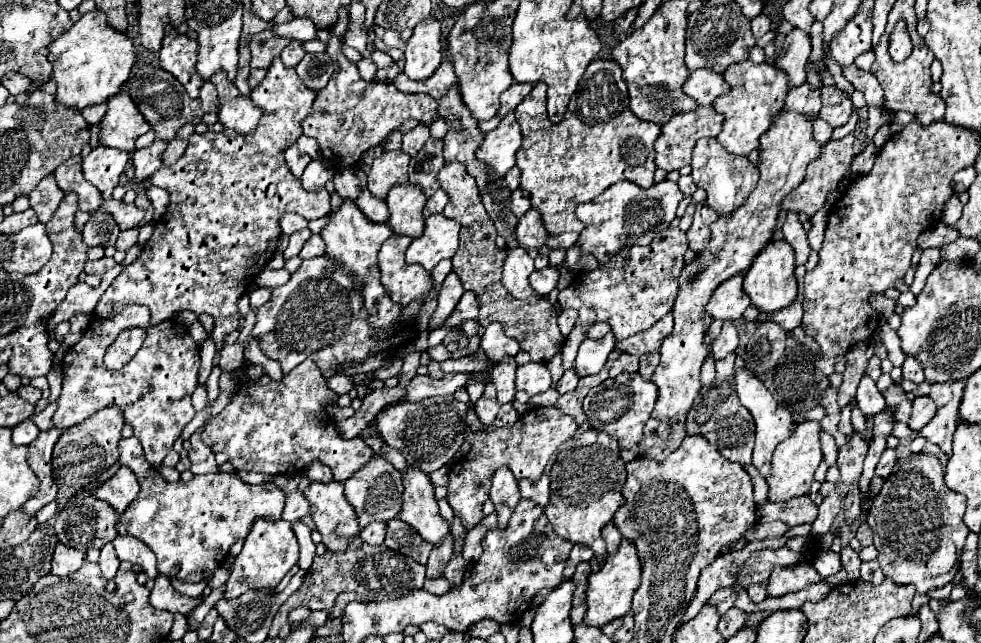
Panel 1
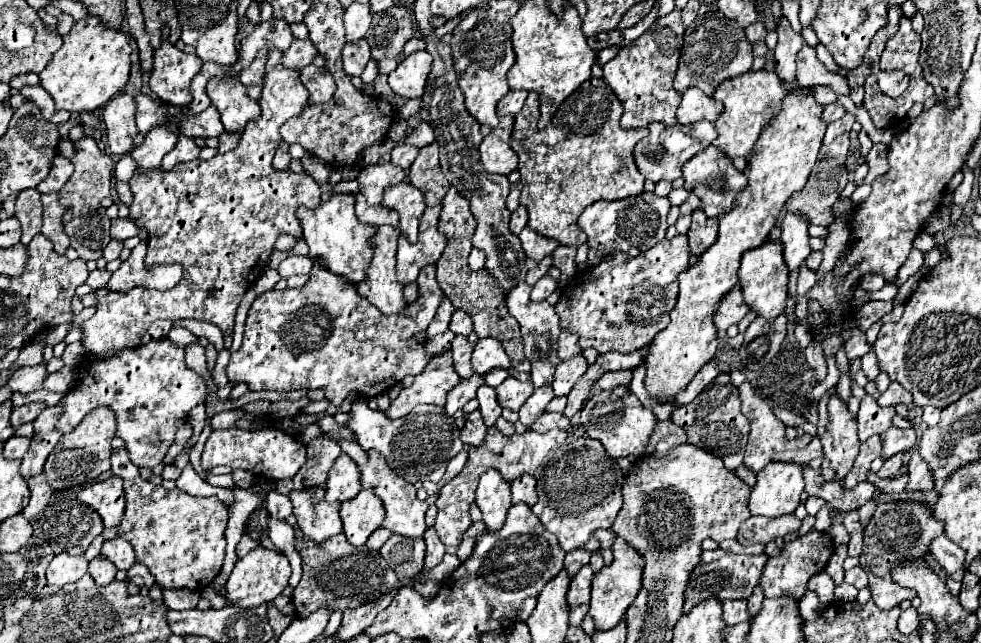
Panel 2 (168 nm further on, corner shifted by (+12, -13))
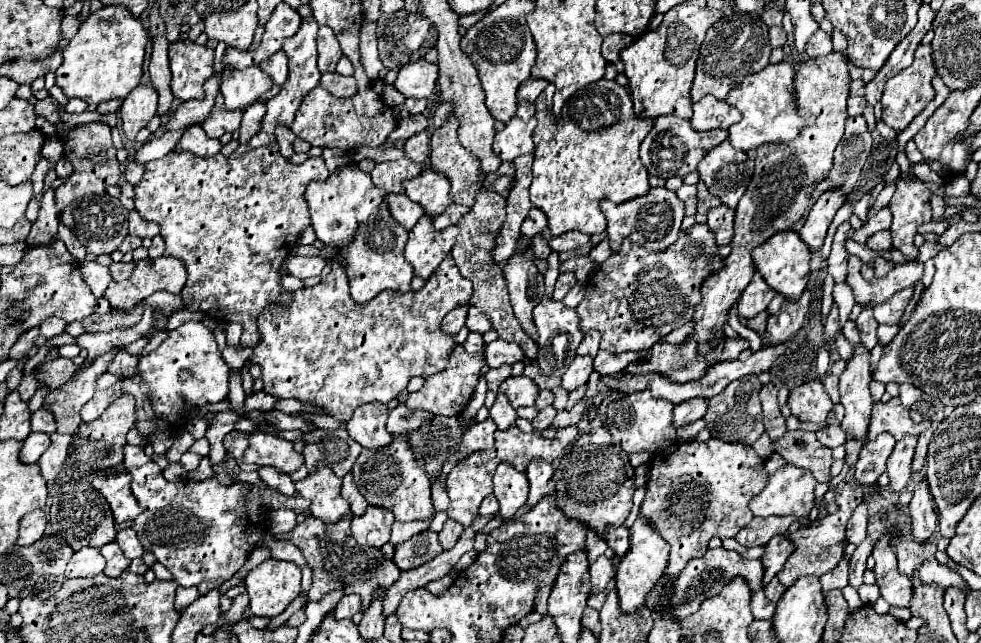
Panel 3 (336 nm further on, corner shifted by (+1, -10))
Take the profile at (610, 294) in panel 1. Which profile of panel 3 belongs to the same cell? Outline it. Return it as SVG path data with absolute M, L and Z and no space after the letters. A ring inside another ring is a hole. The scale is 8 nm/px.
M695 223L691 229L681 231L679 239L671 247L667 247L667 251L645 251L637 243L623 241L623 247L613 253L603 265L599 265L597 271L589 277L585 285L585 297L577 305L579 329L583 333L597 329L601 333L601 349L611 353L649 349L663 335L691 321L693 309L701 301L699 287L703 279L721 267L723 259L717 253L715 235L709 231L707 225Z

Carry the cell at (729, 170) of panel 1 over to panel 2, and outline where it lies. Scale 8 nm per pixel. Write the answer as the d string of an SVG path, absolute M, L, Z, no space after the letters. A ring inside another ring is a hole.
M708 146L706 150L702 150L700 154L696 154L694 158L690 158L686 164L684 164L684 188L686 190L692 190L700 202L702 202L702 208L708 216L718 216L722 212L726 212L732 202L734 202L734 196L746 186L746 176L734 168L732 160L722 154L716 146Z

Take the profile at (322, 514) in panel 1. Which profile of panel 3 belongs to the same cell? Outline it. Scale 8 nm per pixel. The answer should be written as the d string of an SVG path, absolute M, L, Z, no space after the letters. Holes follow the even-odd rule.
M319 465L315 475L307 475L297 485L299 495L311 501L309 513L325 523L337 523L343 515L349 515L349 503L341 497L341 479L329 469Z

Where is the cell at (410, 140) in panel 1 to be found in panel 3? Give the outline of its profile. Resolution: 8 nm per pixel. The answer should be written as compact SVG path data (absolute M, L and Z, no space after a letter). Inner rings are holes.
M421 131L421 133L413 135L413 137L409 137L405 147L403 147L407 159L423 165L427 161L427 157L429 157L429 139L431 139L429 131Z

